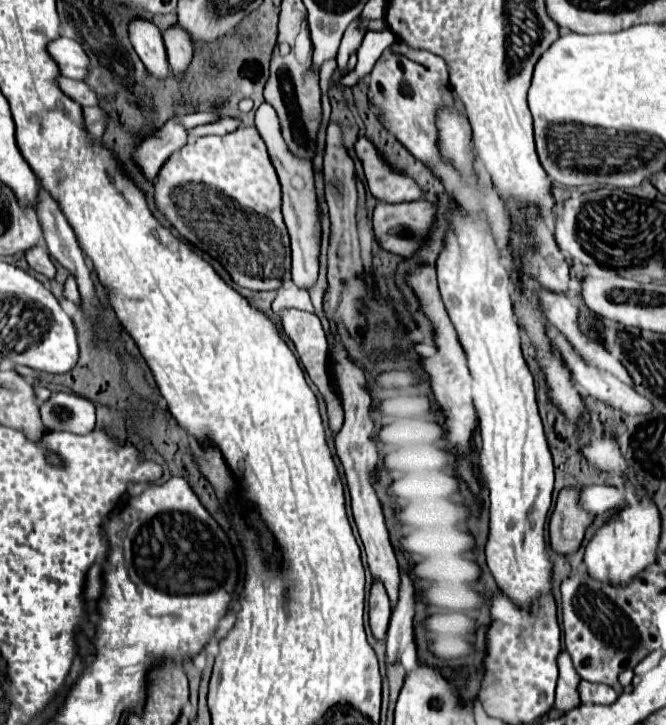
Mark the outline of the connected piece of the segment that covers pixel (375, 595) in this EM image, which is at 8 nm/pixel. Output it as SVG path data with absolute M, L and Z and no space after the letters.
M374 583L370 589L370 603L368 603L368 615L370 615L370 629L374 639L382 641L388 631L388 621L390 621L390 601L388 595L382 587L382 583Z

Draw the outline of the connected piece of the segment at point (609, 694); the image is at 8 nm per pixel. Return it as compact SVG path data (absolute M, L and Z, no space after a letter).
M580 681L578 693L582 703L614 703L618 697L612 687L604 683L590 683L590 681Z

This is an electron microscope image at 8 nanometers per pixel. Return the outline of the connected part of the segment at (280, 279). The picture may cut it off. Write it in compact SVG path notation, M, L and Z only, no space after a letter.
M238 127L236 131L224 135L224 137L200 137L194 143L186 143L180 151L172 153L172 157L164 163L164 167L160 169L158 177L156 177L156 185L154 185L156 193L156 205L158 209L168 217L168 221L178 229L178 233L188 239L190 243L194 243L196 247L200 247L202 251L206 251L210 257L218 259L224 269L232 275L234 283L246 289L254 289L254 291L270 291L270 289L278 289L286 279L288 279L288 271L290 271L290 239L288 239L288 231L286 225L282 221L282 211L280 211L280 183L276 177L276 171L268 159L264 141L260 139L260 135L256 135L254 127Z

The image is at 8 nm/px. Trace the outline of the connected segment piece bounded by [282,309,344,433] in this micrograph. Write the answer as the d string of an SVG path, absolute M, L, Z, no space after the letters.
M290 309L290 311L286 311L284 313L284 317L282 317L282 327L284 327L284 333L292 339L292 343L296 345L296 353L298 353L298 357L300 357L300 361L302 361L302 365L304 365L304 369L306 369L306 373L308 373L308 377L316 383L316 387L322 391L322 395L324 395L324 399L326 399L326 403L328 403L328 413L330 413L330 427L332 427L332 431L336 433L340 427L342 427L342 421L344 421L344 417L342 417L342 409L340 409L340 403L336 401L336 397L332 395L332 391L328 389L328 381L330 381L330 377L328 377L328 355L326 355L326 349L328 349L328 345L326 345L326 337L324 337L324 331L322 331L322 323L320 323L320 319L318 319L318 315L316 313L306 313L306 311L296 311L296 309Z

